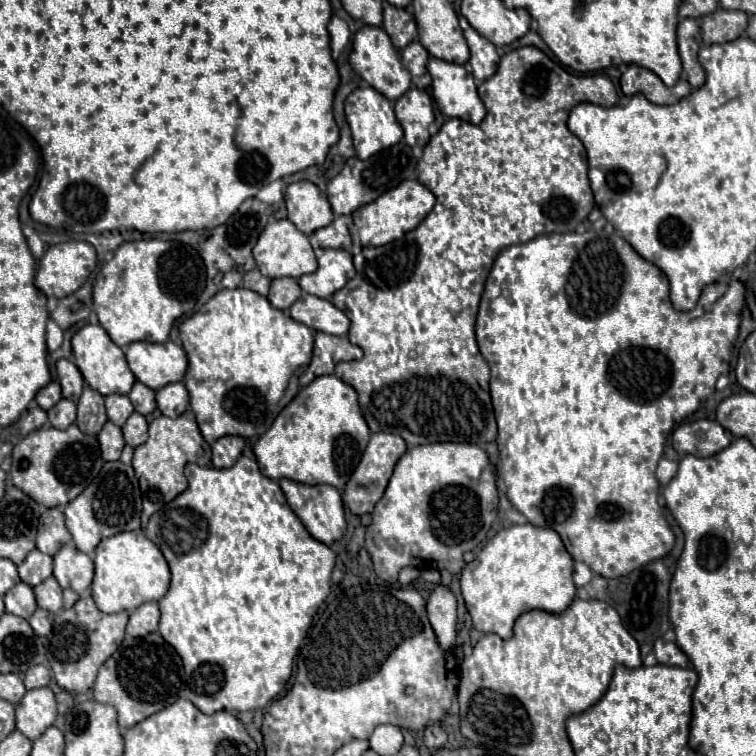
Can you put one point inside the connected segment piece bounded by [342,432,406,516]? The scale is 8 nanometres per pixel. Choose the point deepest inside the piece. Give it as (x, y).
(367, 485)

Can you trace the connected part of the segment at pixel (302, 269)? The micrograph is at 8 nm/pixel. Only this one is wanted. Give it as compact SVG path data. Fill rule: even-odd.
M276 220L264 228L254 246L254 260L256 268L268 278L282 278L282 276L300 278L316 270L316 256L308 238L290 220Z

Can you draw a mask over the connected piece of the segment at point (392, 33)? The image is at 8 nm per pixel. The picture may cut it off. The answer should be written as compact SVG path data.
M384 2L384 24L382 28L392 38L392 44L402 50L406 44L416 40L416 22L414 16L406 10L400 10L388 2Z

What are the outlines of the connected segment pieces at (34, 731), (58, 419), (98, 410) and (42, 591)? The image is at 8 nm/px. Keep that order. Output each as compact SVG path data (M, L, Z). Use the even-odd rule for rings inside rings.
M50 688L28 690L16 704L16 728L36 740L56 720L56 698Z
M62 398L56 406L52 406L52 410L48 410L48 422L54 428L68 428L72 422L76 420L76 404L72 400Z
M88 384L84 386L84 392L78 400L78 420L76 426L84 430L84 434L96 436L102 426L106 424L106 410L104 410L104 398L100 392L92 390Z
M46 578L40 586L34 588L34 594L36 594L36 602L40 608L44 610L50 610L50 612L58 612L62 610L62 588L60 584L56 582L56 578Z

